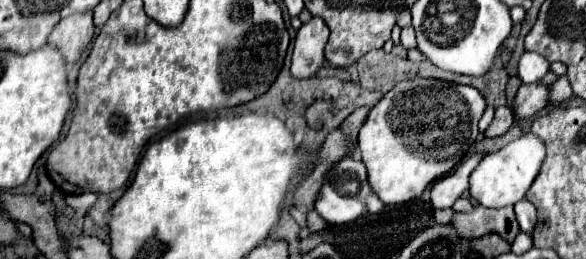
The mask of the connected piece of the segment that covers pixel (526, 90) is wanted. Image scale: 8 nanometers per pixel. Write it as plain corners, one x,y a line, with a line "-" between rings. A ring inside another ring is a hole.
536,82
536,84
522,84
516,98
514,98
514,112
518,118
532,118
540,110
548,106
550,88

